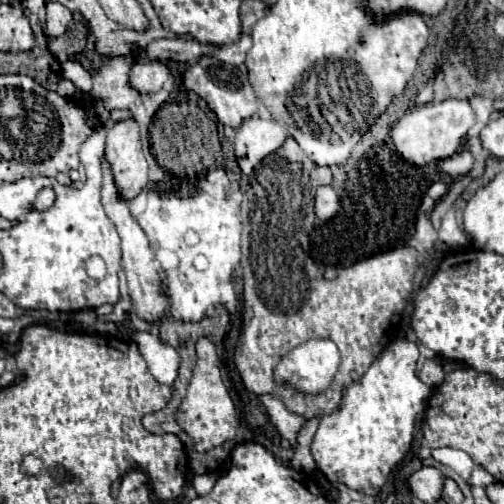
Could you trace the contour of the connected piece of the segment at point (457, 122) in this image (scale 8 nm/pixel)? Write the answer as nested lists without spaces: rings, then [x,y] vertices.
[[[445,99],[439,103],[427,103],[423,107],[417,107],[415,111],[405,113],[397,121],[397,125],[391,129],[391,139],[397,151],[407,161],[415,165],[427,165],[431,161],[439,161],[457,153],[467,137],[467,131],[473,127],[473,123],[475,123],[475,113],[469,101]]]

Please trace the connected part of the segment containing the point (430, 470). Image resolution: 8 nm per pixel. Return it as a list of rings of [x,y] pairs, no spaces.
[[[421,467],[417,473],[411,475],[409,479],[409,487],[411,493],[421,499],[423,503],[435,503],[441,499],[441,491],[443,491],[443,473],[435,467]]]

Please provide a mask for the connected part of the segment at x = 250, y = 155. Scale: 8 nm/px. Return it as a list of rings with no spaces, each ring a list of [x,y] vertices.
[[[261,117],[247,119],[237,129],[237,137],[235,137],[235,155],[241,171],[249,175],[253,167],[263,157],[277,151],[287,137],[289,137],[287,129],[277,121],[271,119],[265,121]]]

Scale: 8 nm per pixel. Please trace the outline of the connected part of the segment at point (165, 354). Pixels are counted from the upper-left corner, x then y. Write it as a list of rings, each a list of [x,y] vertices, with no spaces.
[[[133,331],[129,333],[129,339],[137,343],[139,353],[149,365],[151,375],[165,385],[171,385],[177,377],[179,369],[179,353],[165,345],[155,331]]]

